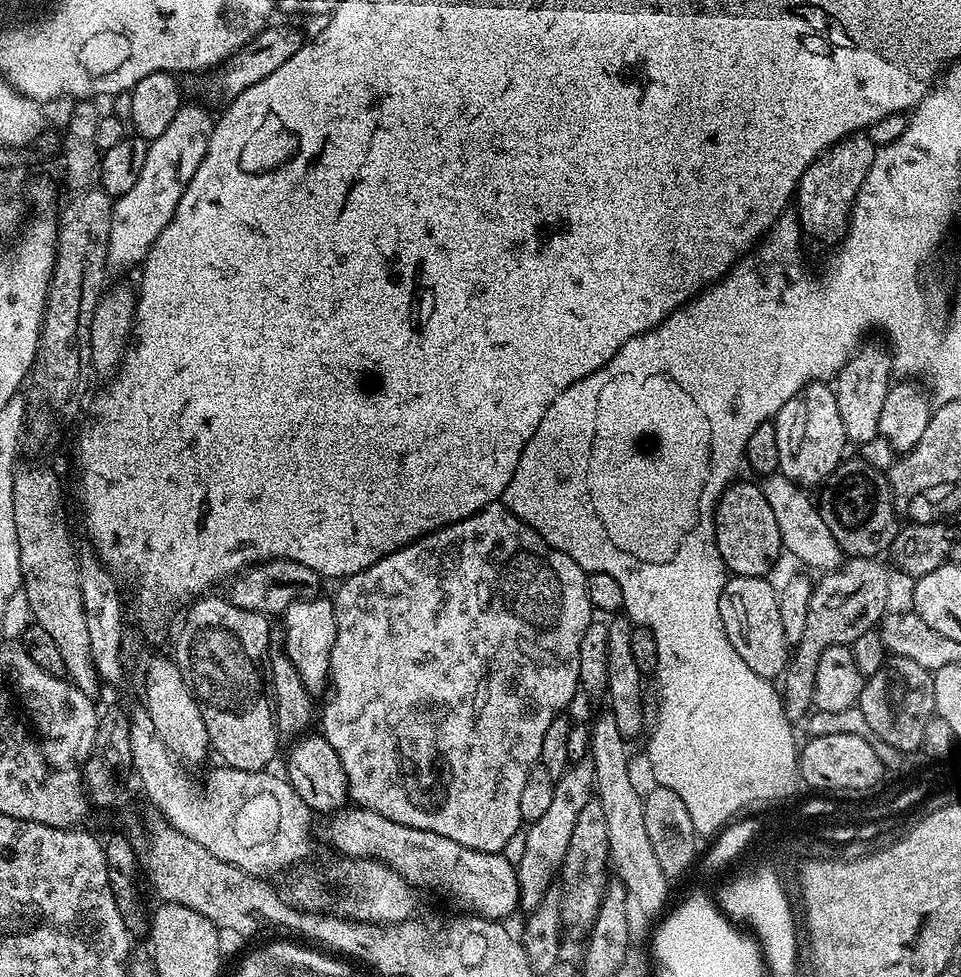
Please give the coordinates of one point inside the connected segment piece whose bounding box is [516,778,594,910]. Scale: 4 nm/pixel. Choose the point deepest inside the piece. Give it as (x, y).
(546, 840)

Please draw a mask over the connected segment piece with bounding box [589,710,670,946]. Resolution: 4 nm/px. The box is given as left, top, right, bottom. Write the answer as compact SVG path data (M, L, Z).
M604 710L604 713L598 715L590 727L592 732L589 757L594 760L596 796L602 802L602 810L606 815L607 833L610 836L609 861L617 879L623 882L629 896L629 900L626 902L628 941L640 946L651 937L656 921L667 909L670 882L662 872L662 866L658 863L646 830L643 795L634 786L632 778L629 776L631 763L630 757L628 758L628 742L619 733L610 710Z

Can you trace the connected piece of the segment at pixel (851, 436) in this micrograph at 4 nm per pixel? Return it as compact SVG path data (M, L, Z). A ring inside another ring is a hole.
M861 343L856 353L841 366L834 377L838 414L842 414L846 438L856 446L870 442L870 438L880 435L878 418L882 418L882 406L886 403L886 394L893 379L891 376L894 376L891 351L883 343L868 343Z

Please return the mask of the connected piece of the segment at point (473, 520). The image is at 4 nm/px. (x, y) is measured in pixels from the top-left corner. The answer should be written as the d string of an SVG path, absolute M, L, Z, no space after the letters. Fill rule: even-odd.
M497 502L488 504L482 511L475 512L470 518L449 524L446 528L429 532L428 535L420 537L420 539L408 544L405 548L399 548L396 552L383 556L378 562L374 562L374 566L370 566L365 572L359 572L347 577L341 584L344 585L337 590L336 596L334 595L336 637L334 638L334 650L330 650L330 670L328 671L330 695L327 697L327 700L329 699L328 705L324 708L324 717L321 718L320 724L324 727L321 728L323 736L330 742L330 746L336 751L344 767L344 773L348 779L349 797L357 805L372 808L378 814L382 814L402 826L442 834L442 838L450 838L470 850L503 853L511 838L514 837L516 832L521 831L522 821L518 810L518 801L522 799L522 786L526 786L526 778L530 774L530 770L537 767L542 754L542 738L546 734L546 730L550 730L550 722L554 722L554 718L565 711L564 707L575 698L576 692L578 693L580 688L578 646L582 646L582 634L586 634L586 626L590 626L590 622L594 619L594 609L588 597L588 578L584 569L578 566L578 562L574 562L574 558L562 554L562 550L551 548L529 524L519 520L513 512L507 511L503 503Z

